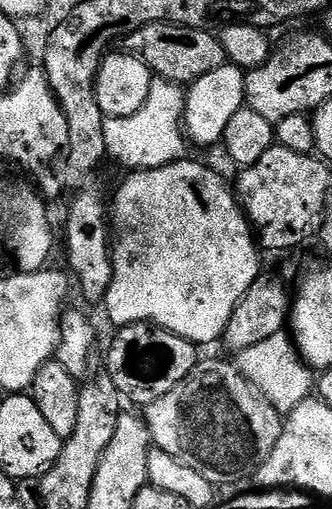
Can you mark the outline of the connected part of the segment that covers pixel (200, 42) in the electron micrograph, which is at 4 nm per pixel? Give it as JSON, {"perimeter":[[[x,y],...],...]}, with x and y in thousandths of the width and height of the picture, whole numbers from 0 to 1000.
{"perimeter":[[[443,47],[373,73],[367,86],[395,108],[413,110],[485,157],[521,157],[527,165],[581,165],[608,145],[657,138],[687,118],[669,98],[660,69],[611,55],[551,55],[545,47]]]}

